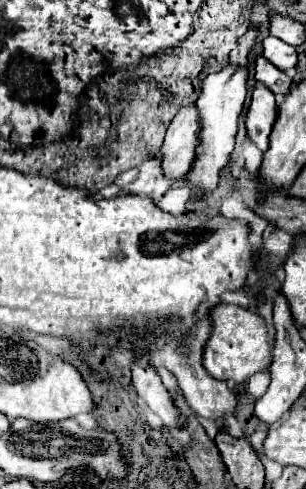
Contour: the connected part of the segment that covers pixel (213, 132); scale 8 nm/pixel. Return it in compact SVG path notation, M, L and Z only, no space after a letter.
M227 63L221 71L211 73L203 79L203 91L197 99L197 107L201 111L201 145L197 147L197 159L189 173L191 187L203 195L217 187L219 183L219 171L229 163L229 155L235 145L235 133L237 133L237 117L243 109L243 101L247 95L247 67L235 69L231 63Z

